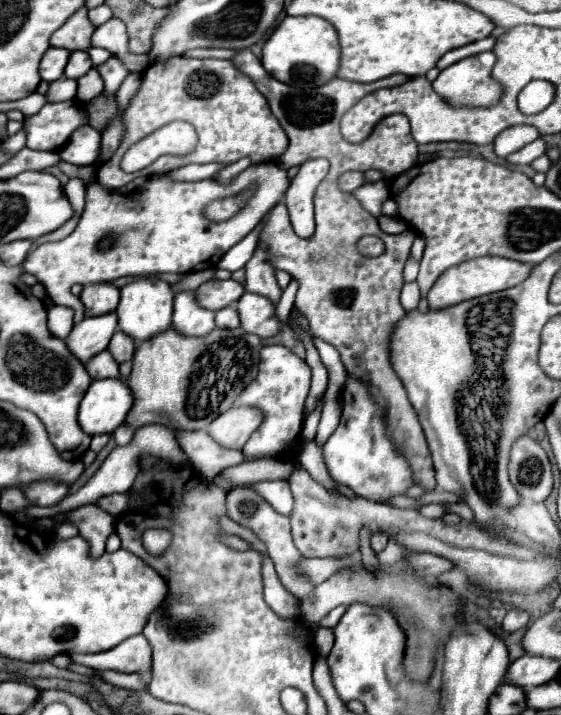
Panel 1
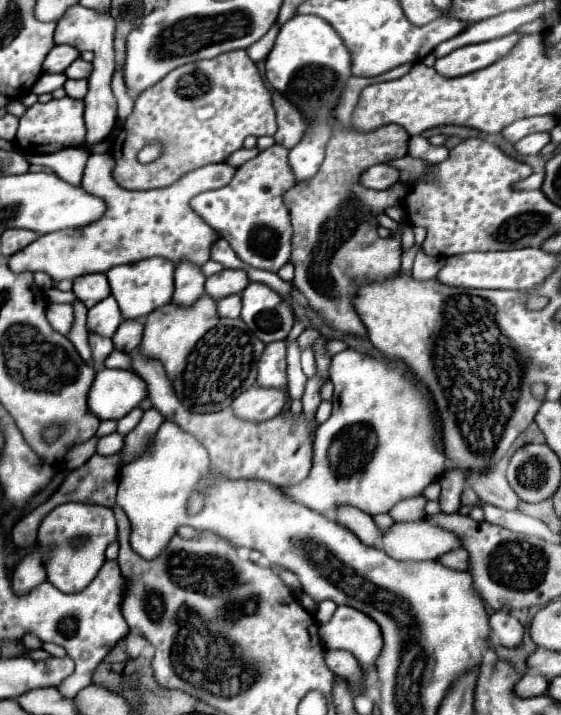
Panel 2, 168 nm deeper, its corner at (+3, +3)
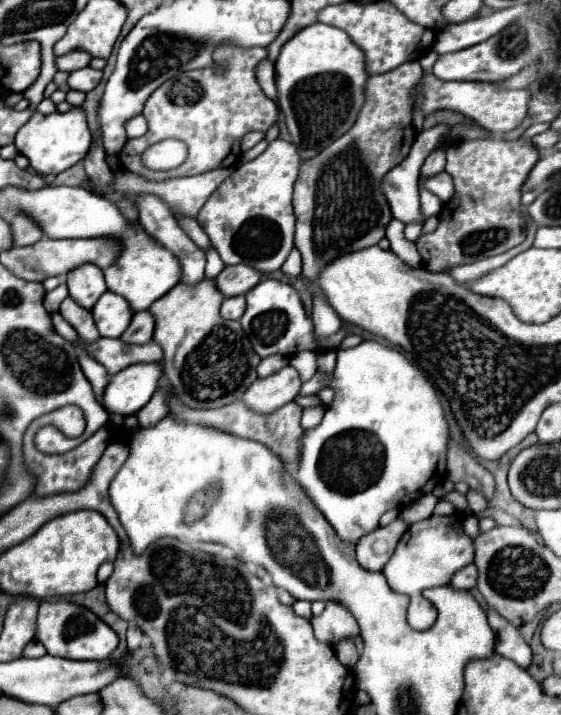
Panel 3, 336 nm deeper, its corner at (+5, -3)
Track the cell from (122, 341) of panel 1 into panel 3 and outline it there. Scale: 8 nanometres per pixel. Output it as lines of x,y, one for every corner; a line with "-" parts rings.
139,311
133,315
131,325
127,327
127,331
121,335
121,339
125,343
147,343
153,339
153,331
155,331
155,319
149,311

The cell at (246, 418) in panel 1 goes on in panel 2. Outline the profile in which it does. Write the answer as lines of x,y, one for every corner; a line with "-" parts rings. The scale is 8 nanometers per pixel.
251,387
233,401
231,411
241,421
261,423
261,421
273,419
281,413
285,397
287,397
287,393
279,391
279,389

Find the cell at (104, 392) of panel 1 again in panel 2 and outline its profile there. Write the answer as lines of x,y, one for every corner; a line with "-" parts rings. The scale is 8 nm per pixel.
101,369
89,389
89,411
101,419
119,421
147,395
147,385
133,371

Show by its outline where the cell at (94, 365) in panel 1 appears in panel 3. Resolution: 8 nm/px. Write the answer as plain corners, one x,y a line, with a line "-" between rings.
67,297
61,303
59,313
77,329
79,335
83,335
83,339
99,339
99,331
95,327
91,311
85,309
85,307
81,307
81,305
77,305
71,297

